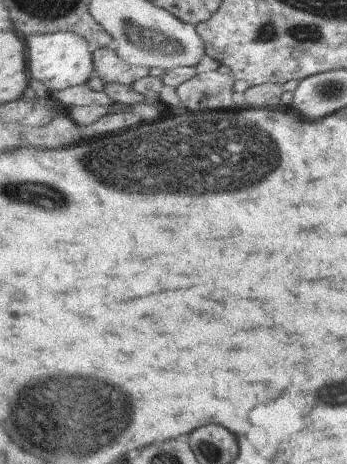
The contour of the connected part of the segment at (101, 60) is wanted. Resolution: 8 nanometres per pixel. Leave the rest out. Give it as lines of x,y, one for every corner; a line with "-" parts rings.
114,47
97,49
93,54
95,71
106,83
134,84
148,76
149,68
136,68
122,61

